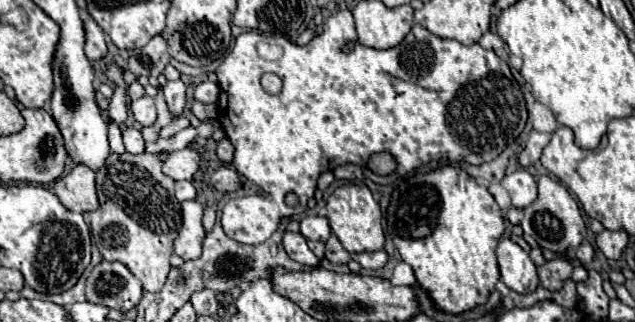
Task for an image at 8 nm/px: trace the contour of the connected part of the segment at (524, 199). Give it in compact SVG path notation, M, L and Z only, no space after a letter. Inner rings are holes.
M524 168L508 172L502 178L502 186L510 194L512 206L516 206L520 210L526 208L526 206L530 206L536 200L536 180Z

